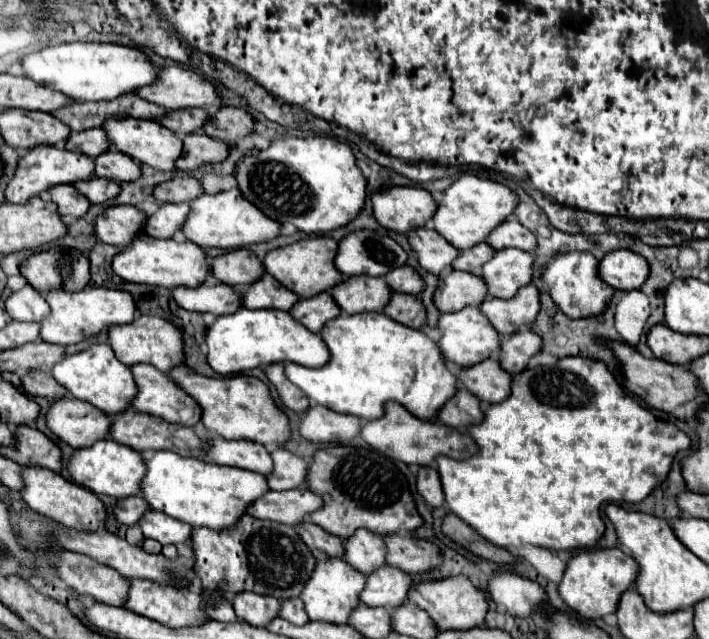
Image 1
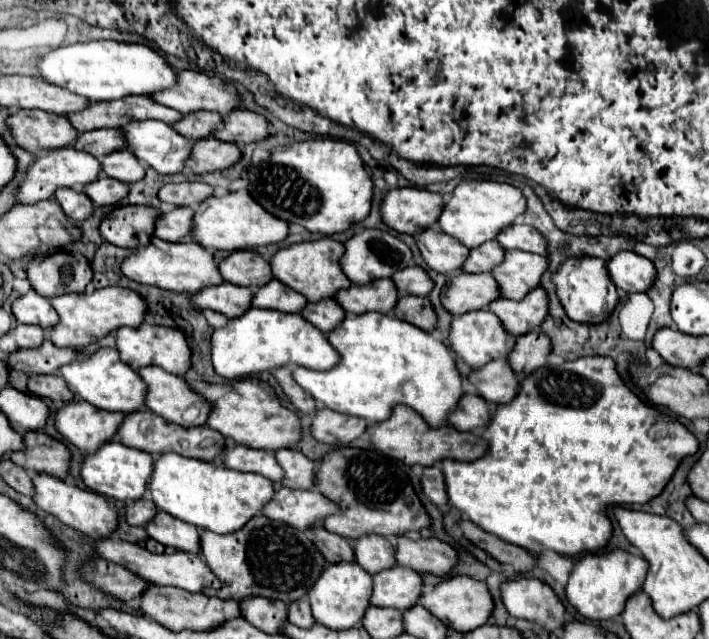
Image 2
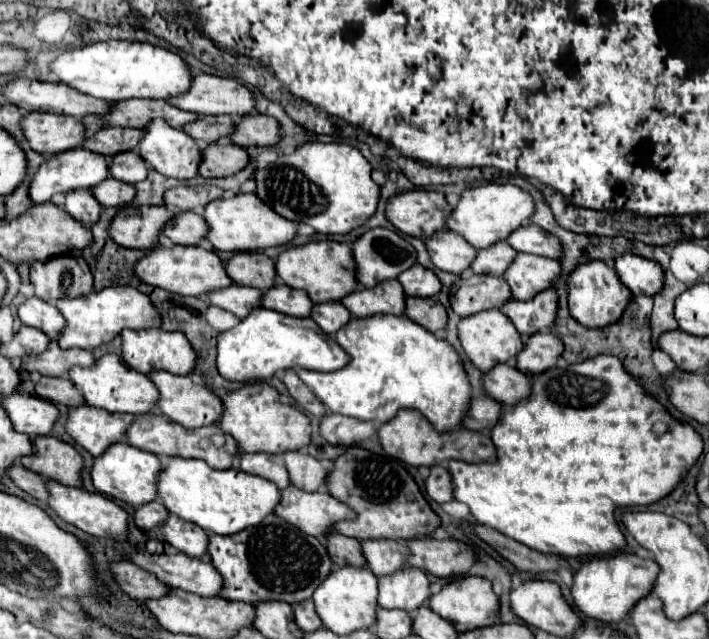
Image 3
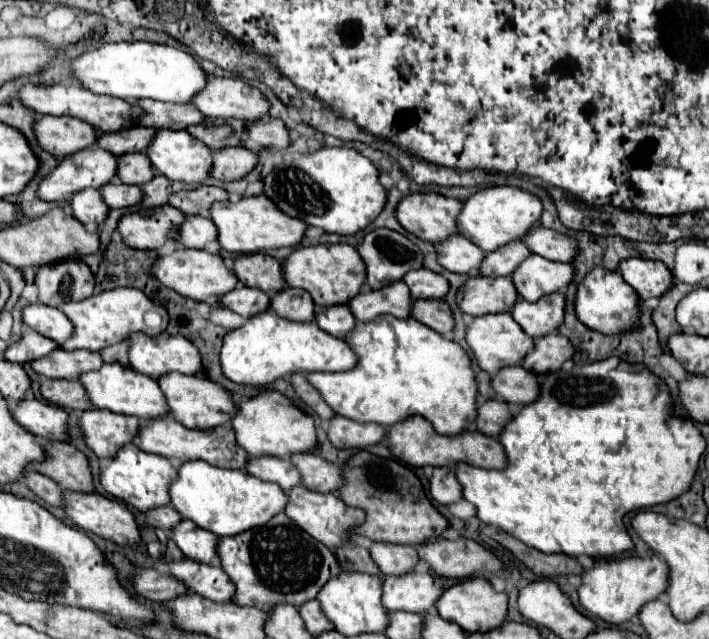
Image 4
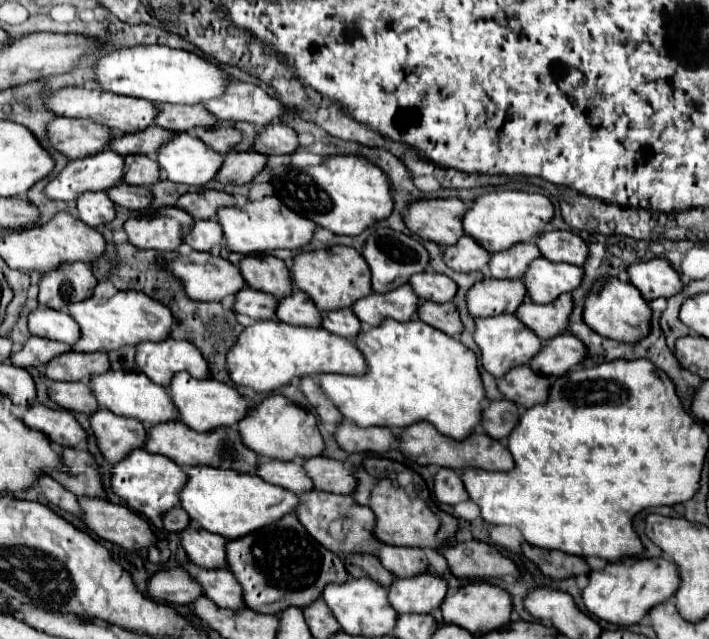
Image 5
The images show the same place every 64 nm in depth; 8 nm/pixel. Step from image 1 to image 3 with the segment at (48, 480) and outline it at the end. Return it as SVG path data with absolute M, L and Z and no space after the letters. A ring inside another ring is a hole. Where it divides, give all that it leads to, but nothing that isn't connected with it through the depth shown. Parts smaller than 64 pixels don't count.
M54 480L48 482L48 490L50 490L48 504L64 522L68 522L96 538L112 538L112 540L128 538L128 512L124 508L120 508L116 502L112 502L110 498L106 498L98 492L88 492L84 488L68 488Z

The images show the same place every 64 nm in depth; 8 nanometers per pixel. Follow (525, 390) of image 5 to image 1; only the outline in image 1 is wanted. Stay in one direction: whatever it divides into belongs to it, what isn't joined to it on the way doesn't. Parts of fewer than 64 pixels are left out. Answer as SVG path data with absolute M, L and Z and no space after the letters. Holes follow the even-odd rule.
M494 358L484 360L482 364L464 368L458 376L458 382L468 388L482 402L504 402L510 396L512 376L500 368L500 362Z

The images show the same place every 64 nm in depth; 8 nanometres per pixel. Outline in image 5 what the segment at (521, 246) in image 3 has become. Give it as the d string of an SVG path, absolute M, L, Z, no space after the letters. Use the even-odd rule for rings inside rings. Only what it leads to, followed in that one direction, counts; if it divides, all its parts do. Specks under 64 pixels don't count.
M548 230L536 238L536 244L544 258L550 262L566 262L574 266L584 266L584 260L588 258L588 246L584 240L566 230Z

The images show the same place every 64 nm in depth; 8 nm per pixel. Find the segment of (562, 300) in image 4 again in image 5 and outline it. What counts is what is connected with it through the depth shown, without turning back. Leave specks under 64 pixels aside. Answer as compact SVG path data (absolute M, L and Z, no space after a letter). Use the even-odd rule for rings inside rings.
M562 294L552 304L534 304L524 302L518 308L518 318L528 324L530 330L536 332L542 340L550 340L552 336L564 334L568 330L568 316L572 314L574 300L570 294Z

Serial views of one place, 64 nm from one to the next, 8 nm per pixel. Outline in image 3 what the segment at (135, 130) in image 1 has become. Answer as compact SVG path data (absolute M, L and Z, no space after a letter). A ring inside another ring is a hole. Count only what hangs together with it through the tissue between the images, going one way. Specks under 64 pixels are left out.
M154 120L146 128L146 136L140 140L140 156L160 174L176 180L192 180L198 176L198 166L202 160L202 148L184 130L176 130L164 120Z

